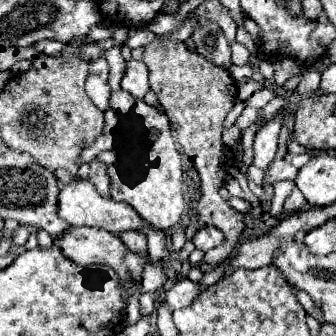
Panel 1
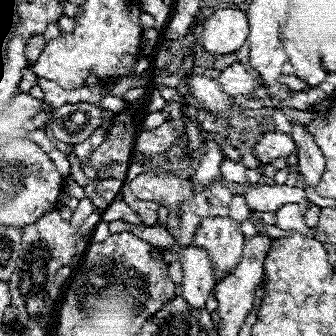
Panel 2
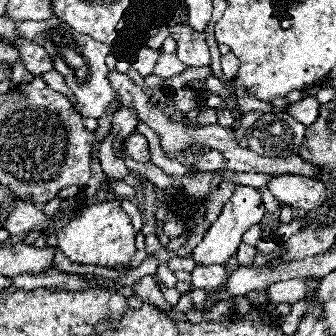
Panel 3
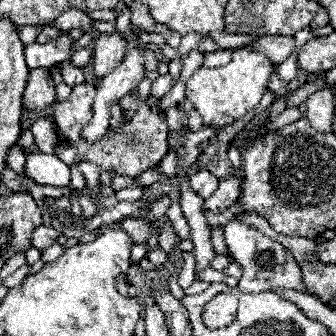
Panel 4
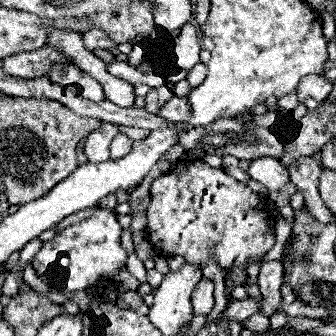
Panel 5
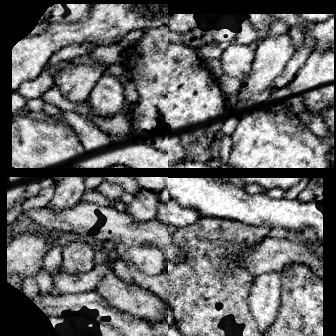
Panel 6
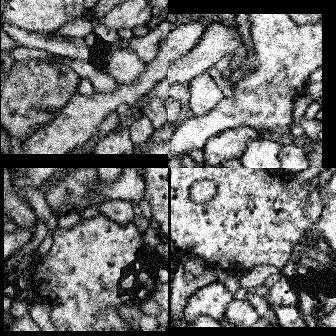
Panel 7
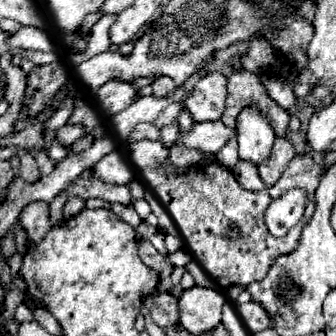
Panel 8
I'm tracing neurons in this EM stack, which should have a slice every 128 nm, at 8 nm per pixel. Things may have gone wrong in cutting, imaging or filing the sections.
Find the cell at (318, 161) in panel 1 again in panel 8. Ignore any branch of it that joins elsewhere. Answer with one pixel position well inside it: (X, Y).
(255, 138)

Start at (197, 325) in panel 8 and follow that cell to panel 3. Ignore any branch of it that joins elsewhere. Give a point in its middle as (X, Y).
(211, 278)

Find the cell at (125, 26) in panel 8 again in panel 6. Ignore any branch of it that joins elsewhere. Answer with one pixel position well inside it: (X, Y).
(129, 297)

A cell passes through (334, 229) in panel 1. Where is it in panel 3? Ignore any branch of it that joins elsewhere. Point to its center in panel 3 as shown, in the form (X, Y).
(286, 292)

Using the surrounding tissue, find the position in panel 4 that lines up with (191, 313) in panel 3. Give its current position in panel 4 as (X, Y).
(126, 27)

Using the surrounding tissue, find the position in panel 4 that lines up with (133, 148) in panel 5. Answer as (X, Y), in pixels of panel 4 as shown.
(191, 188)

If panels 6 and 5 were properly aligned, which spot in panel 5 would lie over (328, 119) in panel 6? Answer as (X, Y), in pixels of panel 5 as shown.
(78, 323)

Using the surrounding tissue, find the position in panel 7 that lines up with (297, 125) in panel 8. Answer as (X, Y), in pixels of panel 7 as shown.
(299, 135)

